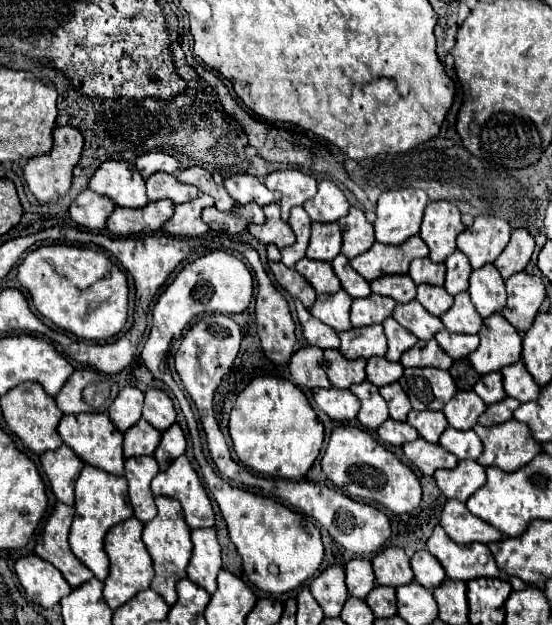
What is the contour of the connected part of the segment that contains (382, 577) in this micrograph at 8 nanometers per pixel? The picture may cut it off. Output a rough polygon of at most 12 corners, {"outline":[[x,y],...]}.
{"outline":[[391,546],[373,558],[377,584],[413,582],[405,550]]}

